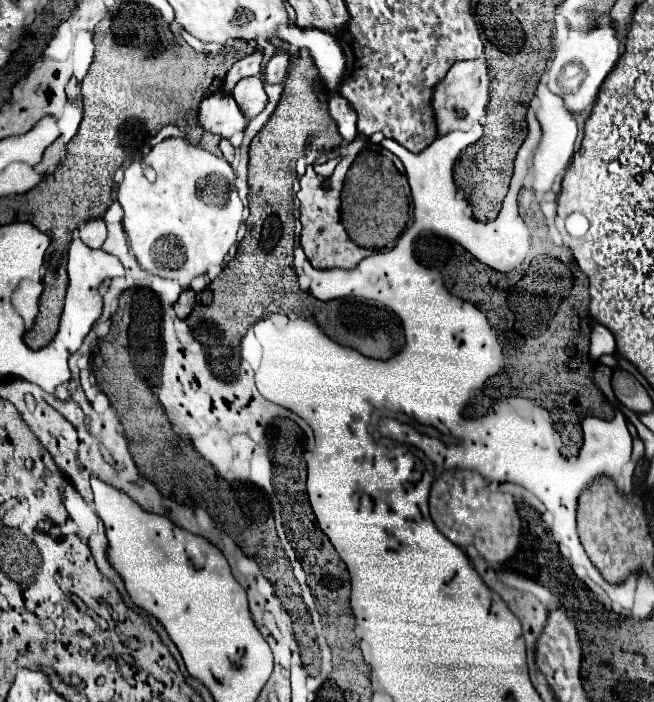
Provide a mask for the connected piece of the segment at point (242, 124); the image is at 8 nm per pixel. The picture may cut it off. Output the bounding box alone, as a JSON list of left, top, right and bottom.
[199,90,247,138]

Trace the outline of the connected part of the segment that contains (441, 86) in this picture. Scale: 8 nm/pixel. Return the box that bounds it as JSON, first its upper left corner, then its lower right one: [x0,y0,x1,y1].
[433,58,491,134]

